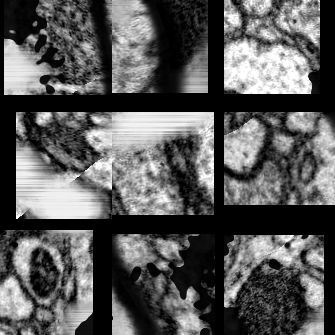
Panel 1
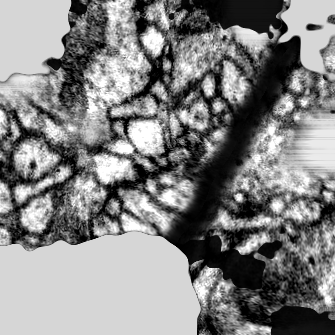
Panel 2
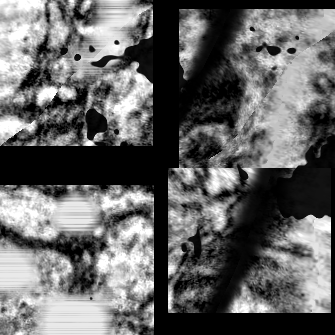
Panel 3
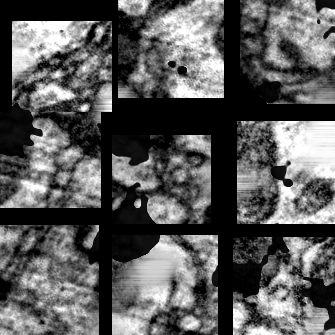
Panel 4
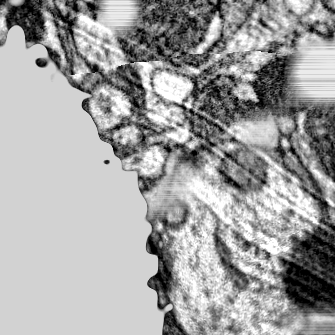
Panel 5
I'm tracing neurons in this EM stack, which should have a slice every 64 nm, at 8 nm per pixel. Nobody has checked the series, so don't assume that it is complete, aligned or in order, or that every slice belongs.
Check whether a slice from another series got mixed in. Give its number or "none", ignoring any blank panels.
2

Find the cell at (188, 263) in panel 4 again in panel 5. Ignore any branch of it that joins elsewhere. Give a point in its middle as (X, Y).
(146, 163)

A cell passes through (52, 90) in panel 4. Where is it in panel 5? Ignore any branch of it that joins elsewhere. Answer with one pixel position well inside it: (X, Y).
(128, 136)

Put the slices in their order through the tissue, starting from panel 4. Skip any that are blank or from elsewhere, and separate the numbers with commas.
4, 1, 3, 5

